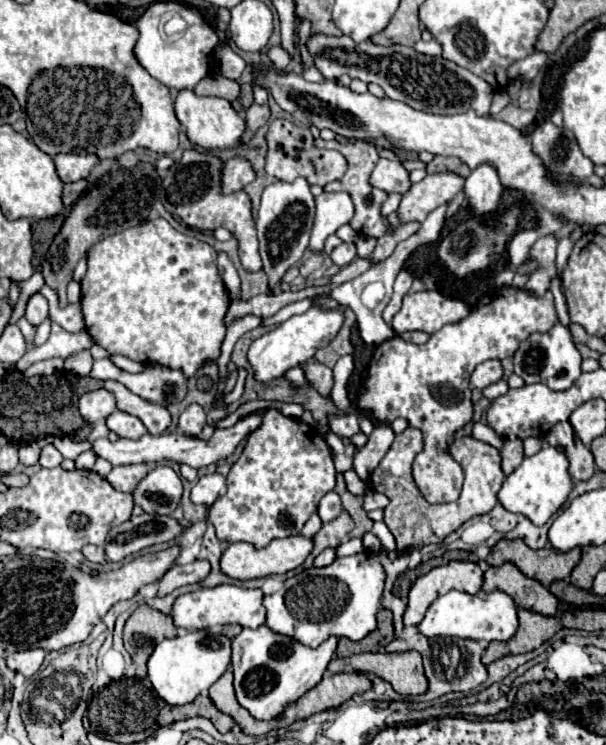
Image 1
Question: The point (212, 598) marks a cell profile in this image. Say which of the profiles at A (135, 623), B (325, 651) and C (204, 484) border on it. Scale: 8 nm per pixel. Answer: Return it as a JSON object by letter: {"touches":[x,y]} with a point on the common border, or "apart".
{"A":{"touches":[173,622]},"B":{"touches":[254,628]},"C":"apart"}

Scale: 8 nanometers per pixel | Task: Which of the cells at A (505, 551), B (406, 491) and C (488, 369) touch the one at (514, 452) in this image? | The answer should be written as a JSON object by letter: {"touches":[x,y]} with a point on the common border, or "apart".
{"A":"apart","B":{"touches":[501,465]},"C":"apart"}

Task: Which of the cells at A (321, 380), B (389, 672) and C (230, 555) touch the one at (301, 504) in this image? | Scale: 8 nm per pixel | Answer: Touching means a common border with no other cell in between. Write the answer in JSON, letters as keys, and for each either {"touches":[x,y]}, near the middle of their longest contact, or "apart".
{"A":"apart","B":"apart","C":{"touches":[266,544]}}

